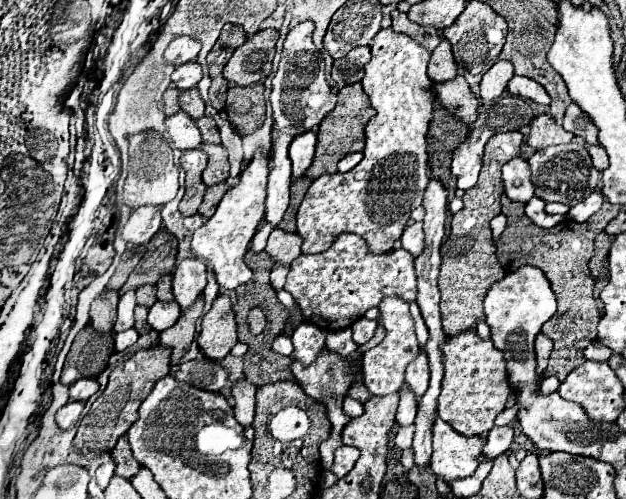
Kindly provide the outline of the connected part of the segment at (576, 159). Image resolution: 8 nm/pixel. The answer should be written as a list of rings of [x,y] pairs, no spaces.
[[[574,139],[572,143],[566,145],[552,145],[540,149],[528,159],[528,165],[532,169],[532,183],[536,187],[536,197],[544,201],[566,203],[570,207],[584,201],[594,191],[600,177],[600,171],[592,165],[592,159],[586,153],[586,147],[580,139]]]

